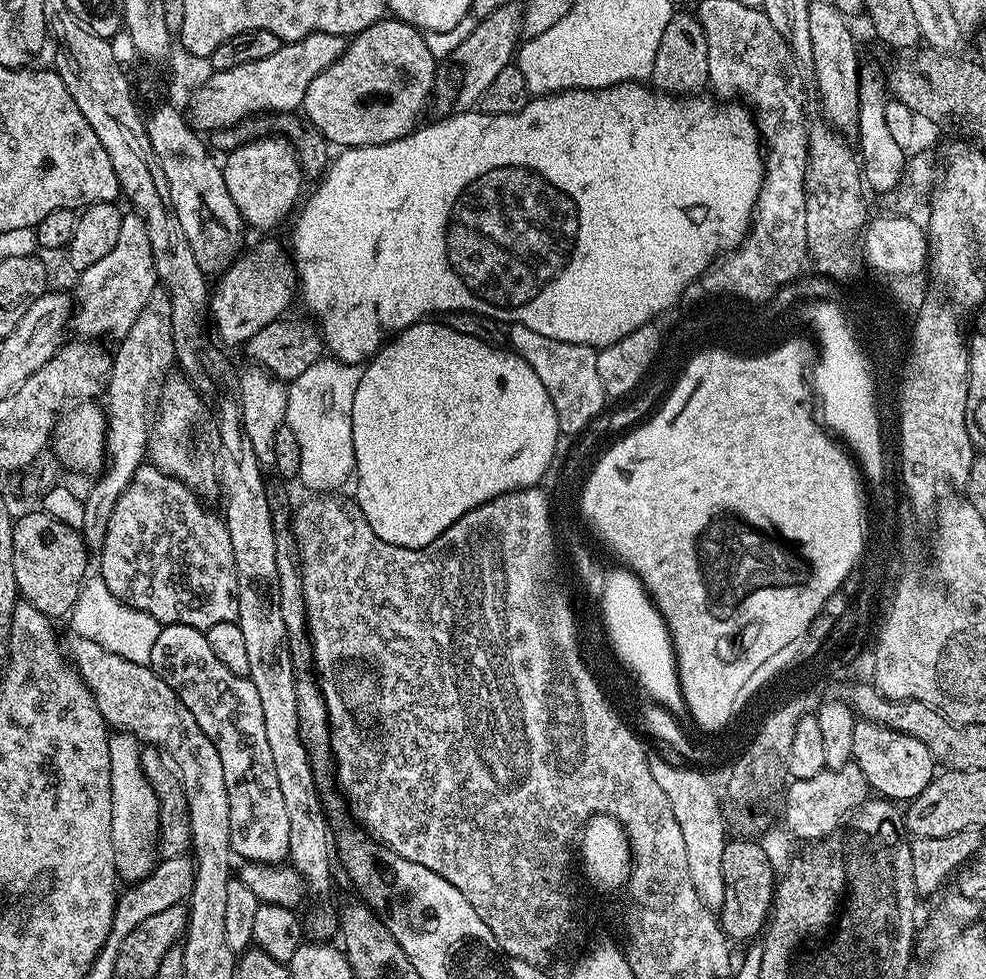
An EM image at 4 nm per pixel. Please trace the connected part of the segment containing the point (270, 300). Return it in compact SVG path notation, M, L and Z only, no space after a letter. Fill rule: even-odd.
M268 240L265 244L260 244L252 253L241 255L232 261L228 271L219 277L220 285L215 285L214 291L210 296L210 318L216 323L216 332L220 335L219 343L224 344L240 344L247 345L249 340L254 338L254 334L258 334L258 330L262 330L262 326L266 326L270 322L281 319L285 315L284 312L291 302L292 296L294 300L294 284L288 280L272 280L272 263L280 264L283 262L286 252L279 248L274 241Z

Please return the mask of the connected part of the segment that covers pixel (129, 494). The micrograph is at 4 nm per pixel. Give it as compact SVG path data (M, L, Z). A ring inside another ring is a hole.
M151 462L141 464L130 486L126 486L126 490L118 498L114 506L114 514L110 514L110 526L106 530L104 545L98 552L100 556L98 575L106 582L106 586L110 586L110 594L114 594L114 598L118 598L123 604L129 604L132 608L150 614L155 620L160 621L161 625L181 624L206 630L218 622L236 621L238 618L238 574L234 566L234 546L230 546L230 534L223 519L217 513L215 516L204 504L207 503L202 502L201 497L197 496L192 489L187 488L178 478L162 474L162 470L155 468Z

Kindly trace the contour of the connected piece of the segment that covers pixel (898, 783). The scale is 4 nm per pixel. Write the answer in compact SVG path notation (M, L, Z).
M860 720L853 726L851 759L858 770L862 770L869 789L893 802L910 802L926 790L934 775L934 761L925 744L869 720Z

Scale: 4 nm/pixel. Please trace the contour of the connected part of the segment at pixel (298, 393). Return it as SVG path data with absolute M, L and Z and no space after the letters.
M321 358L310 366L310 370L302 370L296 380L287 385L288 401L284 419L286 427L294 430L294 438L298 438L301 450L299 483L312 488L313 493L328 494L340 490L344 483L353 479L356 470L354 454L354 434L352 433L352 411L354 410L354 390L358 390L358 382L362 368L360 364L341 364L335 358Z

